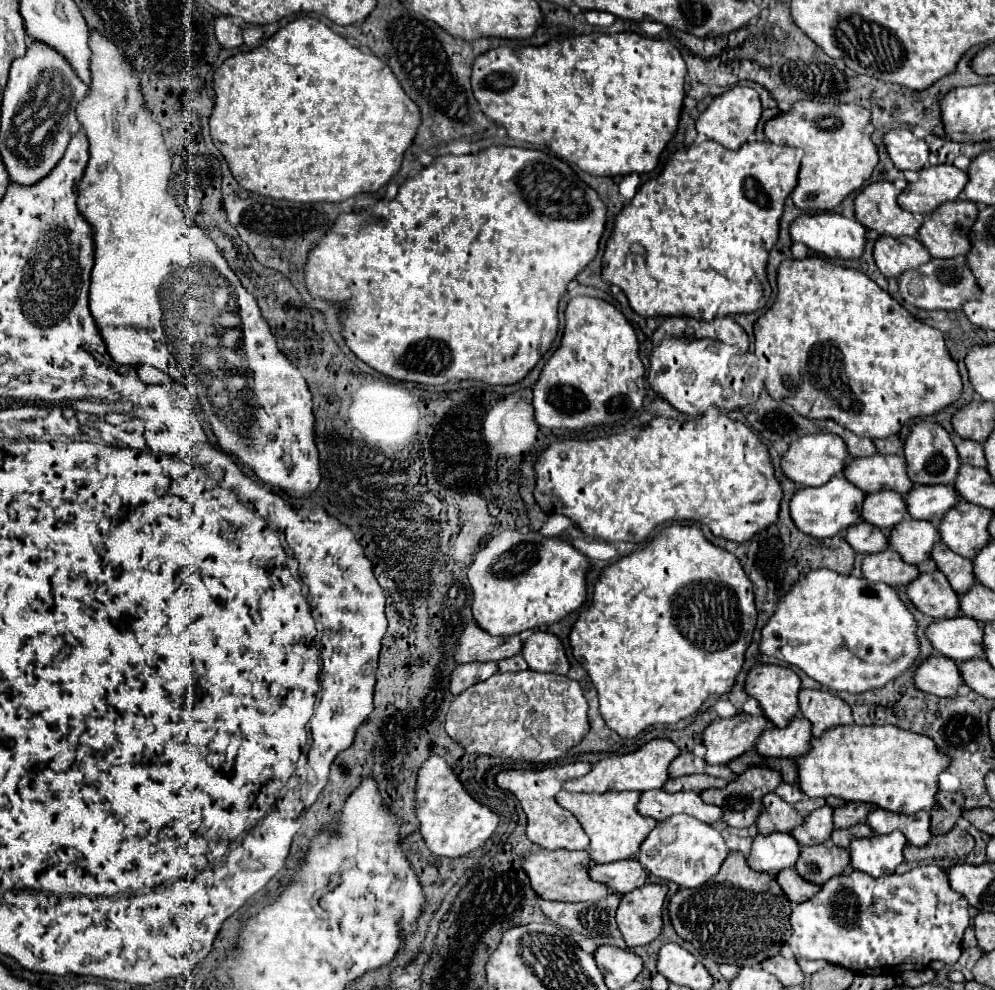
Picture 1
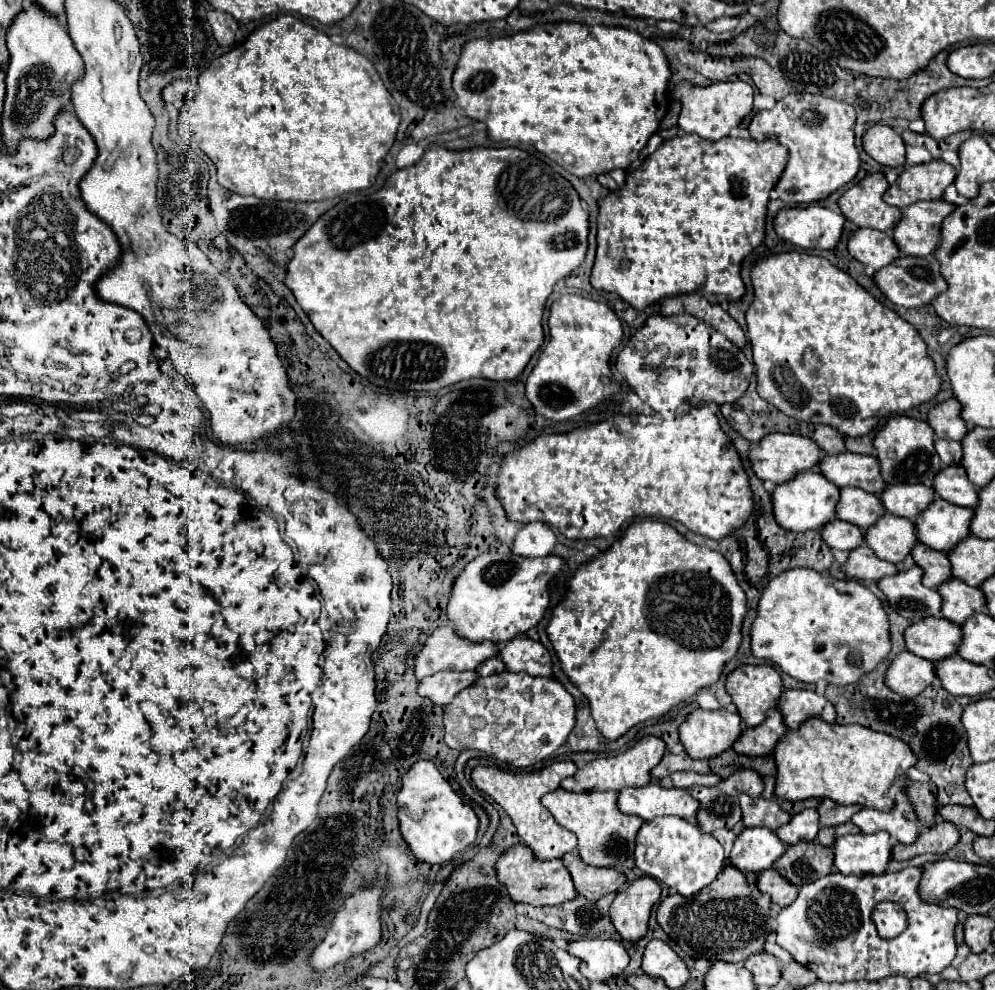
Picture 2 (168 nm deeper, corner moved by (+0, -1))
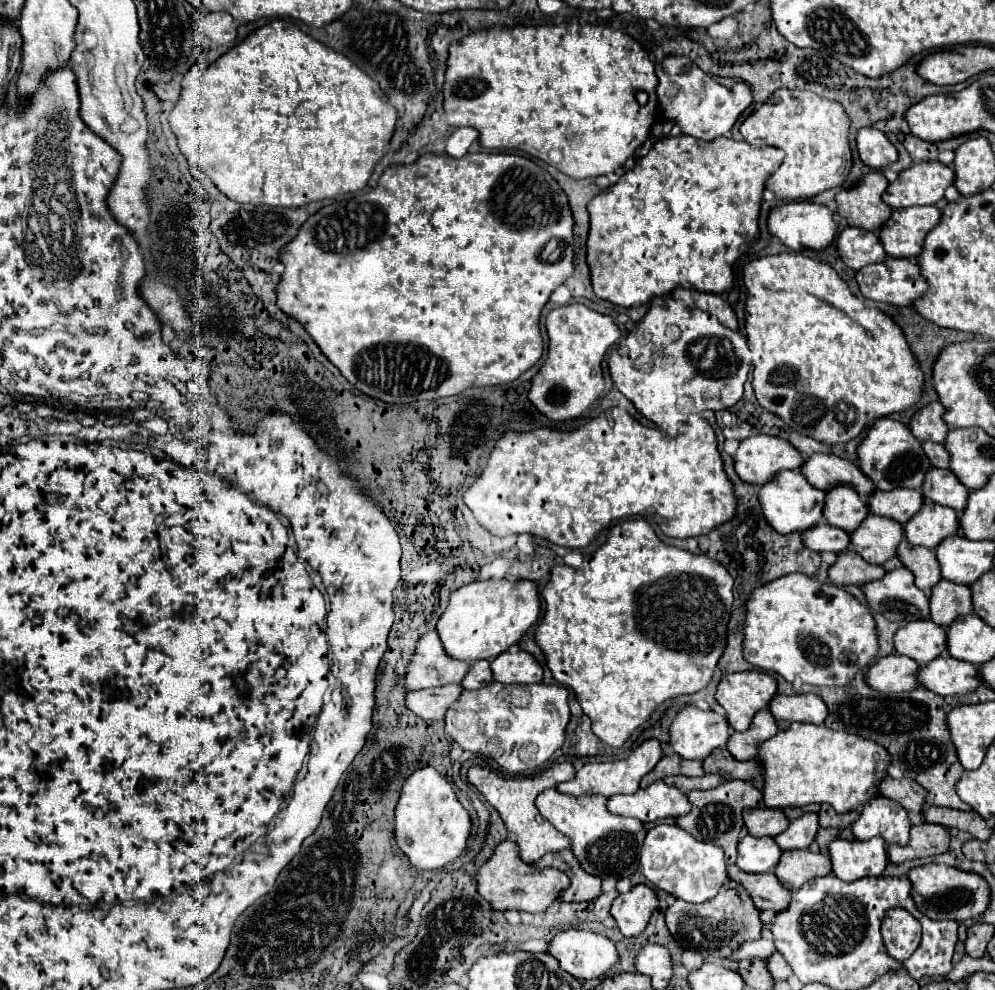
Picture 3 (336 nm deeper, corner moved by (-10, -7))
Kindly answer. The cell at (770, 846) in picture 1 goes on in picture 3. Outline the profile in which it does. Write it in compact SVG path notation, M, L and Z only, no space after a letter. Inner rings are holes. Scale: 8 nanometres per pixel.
M746 835L738 841L738 869L746 873L772 873L778 865L782 849L772 837Z

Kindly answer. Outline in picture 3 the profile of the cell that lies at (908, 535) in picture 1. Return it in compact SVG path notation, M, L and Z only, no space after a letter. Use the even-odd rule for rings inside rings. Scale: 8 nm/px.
M866 515L858 531L850 533L850 547L868 563L882 565L890 557L896 557L896 547L904 537L900 523L892 519Z

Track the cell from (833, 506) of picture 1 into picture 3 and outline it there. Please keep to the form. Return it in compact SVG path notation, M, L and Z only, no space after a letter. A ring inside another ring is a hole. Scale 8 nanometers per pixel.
M780 471L774 475L774 479L770 479L770 483L764 483L758 493L762 513L766 515L770 527L774 527L778 533L804 533L806 529L814 527L822 519L824 497L826 493L812 487L798 471Z

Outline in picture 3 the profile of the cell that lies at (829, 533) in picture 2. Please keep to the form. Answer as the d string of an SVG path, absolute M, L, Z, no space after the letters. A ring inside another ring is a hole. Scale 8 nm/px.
M826 521L818 523L818 527L810 527L810 531L802 533L802 543L810 547L810 551L844 551L850 545L848 533L828 525Z

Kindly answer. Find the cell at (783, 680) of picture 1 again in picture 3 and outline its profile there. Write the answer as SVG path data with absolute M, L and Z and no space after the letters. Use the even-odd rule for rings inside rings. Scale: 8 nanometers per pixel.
M764 671L728 673L716 687L716 701L726 711L726 719L734 731L746 731L756 711L766 709L776 695L776 681Z

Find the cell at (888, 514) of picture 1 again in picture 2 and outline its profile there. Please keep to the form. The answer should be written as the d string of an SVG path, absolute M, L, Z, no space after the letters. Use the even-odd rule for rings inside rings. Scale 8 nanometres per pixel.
M856 487L840 489L840 503L836 507L836 517L858 525L860 529L870 529L886 513L880 497L864 493Z

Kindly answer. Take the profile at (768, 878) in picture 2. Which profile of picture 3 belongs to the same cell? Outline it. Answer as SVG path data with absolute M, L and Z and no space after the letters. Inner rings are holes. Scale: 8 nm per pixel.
M728 865L726 871L732 881L736 881L748 891L748 895L752 897L754 905L760 911L764 909L782 911L790 903L790 891L778 883L774 873L762 873L762 875L744 873L736 865Z

